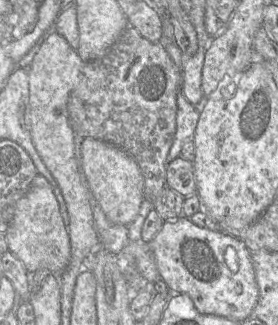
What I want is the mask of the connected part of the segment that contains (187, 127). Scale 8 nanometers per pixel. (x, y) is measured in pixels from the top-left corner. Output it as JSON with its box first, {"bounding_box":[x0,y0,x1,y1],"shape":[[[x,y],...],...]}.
{"bounding_box":[167,89,200,164],"shape":[[[182,89],[177,93],[176,132],[167,156],[167,164],[180,156],[185,142],[193,140],[200,114],[184,96]]]}

